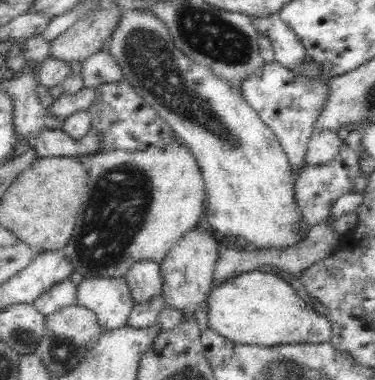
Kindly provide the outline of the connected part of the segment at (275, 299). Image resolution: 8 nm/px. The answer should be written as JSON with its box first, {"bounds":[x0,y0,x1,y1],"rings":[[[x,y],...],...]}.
{"bounds":[205,270,331,347],"rings":[[[251,270],[233,279],[228,279],[221,285],[212,285],[211,291],[205,299],[208,305],[208,328],[218,333],[231,342],[239,344],[260,344],[272,347],[272,345],[284,345],[284,343],[316,343],[323,344],[331,337],[330,323],[328,319],[310,307],[296,294],[296,291],[277,277],[274,272]]]}

